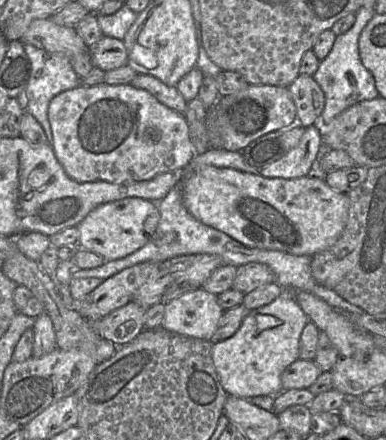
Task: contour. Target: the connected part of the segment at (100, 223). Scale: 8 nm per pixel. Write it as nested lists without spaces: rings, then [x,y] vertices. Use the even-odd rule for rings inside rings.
[[[127,197],[99,205],[76,227],[80,248],[100,255],[105,262],[124,258],[142,248],[156,230],[160,219],[157,203],[139,197]]]

